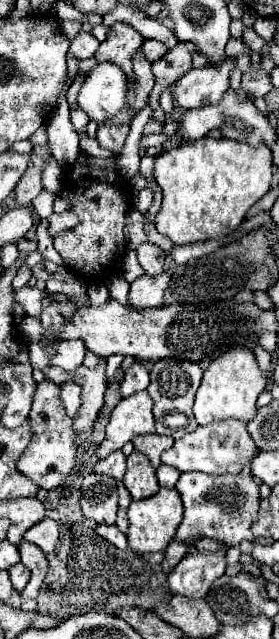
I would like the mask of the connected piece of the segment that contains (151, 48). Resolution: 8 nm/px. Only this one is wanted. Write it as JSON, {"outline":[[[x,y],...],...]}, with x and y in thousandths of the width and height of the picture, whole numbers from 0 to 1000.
{"outline":[[[520,63],[520,66],[513,66],[513,81],[520,81],[520,88],[534,91],[534,97],[556,97],[556,94],[570,94],[577,88],[591,88],[599,75],[591,75],[570,63]]]}

